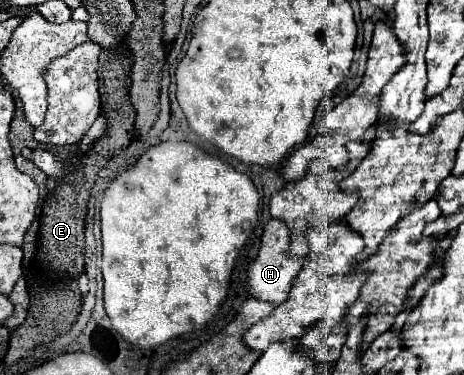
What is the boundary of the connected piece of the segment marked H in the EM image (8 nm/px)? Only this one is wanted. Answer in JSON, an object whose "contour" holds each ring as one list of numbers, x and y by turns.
{"contour":[[270,219,268,225,264,227,264,233,262,233,262,239,260,239,260,251,248,267,248,283,246,283,248,297,256,297,260,301,272,303,274,307,286,301,292,279,298,275,298,271,302,269,302,263,304,263,302,257,286,257,288,245,290,245,288,227,278,219]]}

